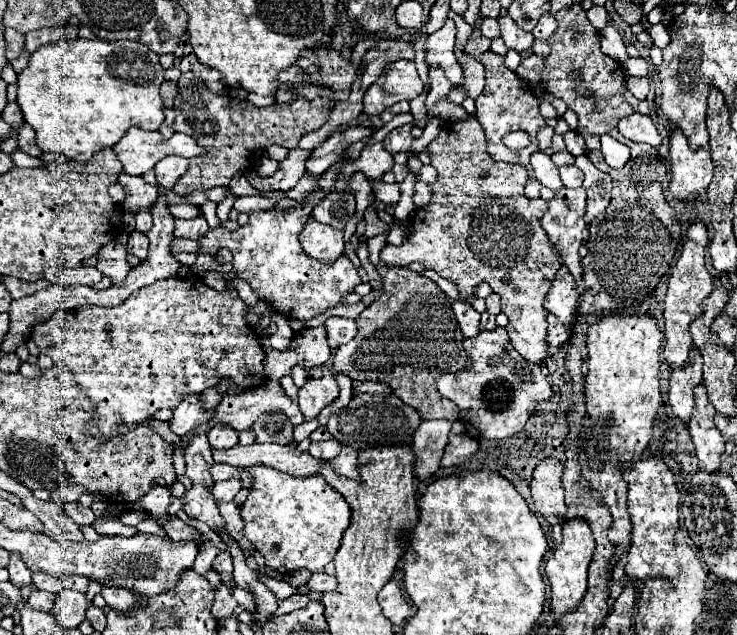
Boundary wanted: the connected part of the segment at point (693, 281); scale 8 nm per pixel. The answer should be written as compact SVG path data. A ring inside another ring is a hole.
M701 220L693 222L689 226L685 238L687 240L683 244L683 252L677 260L677 266L673 268L673 272L669 276L669 288L667 288L667 296L665 296L665 312L663 312L663 316L665 316L665 342L667 342L667 332L689 330L689 324L701 314L703 298L707 298L709 292L713 290L713 280L705 268L705 248L709 244L705 224Z

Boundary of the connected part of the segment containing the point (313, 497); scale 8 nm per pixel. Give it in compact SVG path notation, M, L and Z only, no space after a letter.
M261 464L249 468L249 474L253 478L253 484L249 488L249 496L247 496L245 504L241 506L241 516L245 522L243 532L263 554L265 566L269 566L281 574L289 574L289 572L295 572L301 568L307 568L311 572L323 572L325 564L329 564L335 558L341 536L351 522L351 508L341 498L341 494L337 494L321 476L295 478L295 476L277 472L275 468L261 466Z

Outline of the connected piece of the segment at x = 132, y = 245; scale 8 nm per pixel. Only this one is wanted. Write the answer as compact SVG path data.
M133 230L133 232L129 234L129 242L127 242L127 252L129 252L129 254L137 256L139 260L145 260L145 256L147 256L147 246L149 246L149 240L147 240L147 236L145 236L143 232Z

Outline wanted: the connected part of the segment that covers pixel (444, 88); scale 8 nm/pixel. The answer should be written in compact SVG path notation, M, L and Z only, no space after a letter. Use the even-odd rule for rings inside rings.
M429 68L429 78L431 78L431 89L429 90L429 94L427 94L425 106L427 106L429 114L431 114L433 106L435 106L441 98L447 96L447 92L449 92L452 84L445 78L443 70L439 70L439 68Z

